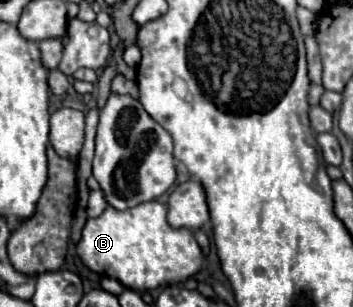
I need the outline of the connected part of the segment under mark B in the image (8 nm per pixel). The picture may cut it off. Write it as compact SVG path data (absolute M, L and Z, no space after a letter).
M151 200L125 212L107 206L101 216L87 218L81 240L75 246L81 262L103 276L117 278L131 290L155 290L159 286L183 282L201 270L203 256L195 236L187 228L171 228L165 204Z

